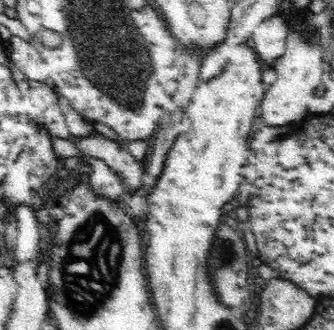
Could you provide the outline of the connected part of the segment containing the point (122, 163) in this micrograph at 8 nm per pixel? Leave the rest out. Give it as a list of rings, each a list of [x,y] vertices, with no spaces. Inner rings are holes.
[[[95,130],[76,143],[76,146],[81,153],[105,161],[124,179],[128,191],[142,187],[144,162],[131,154],[127,141],[120,137],[118,140],[109,138]]]

